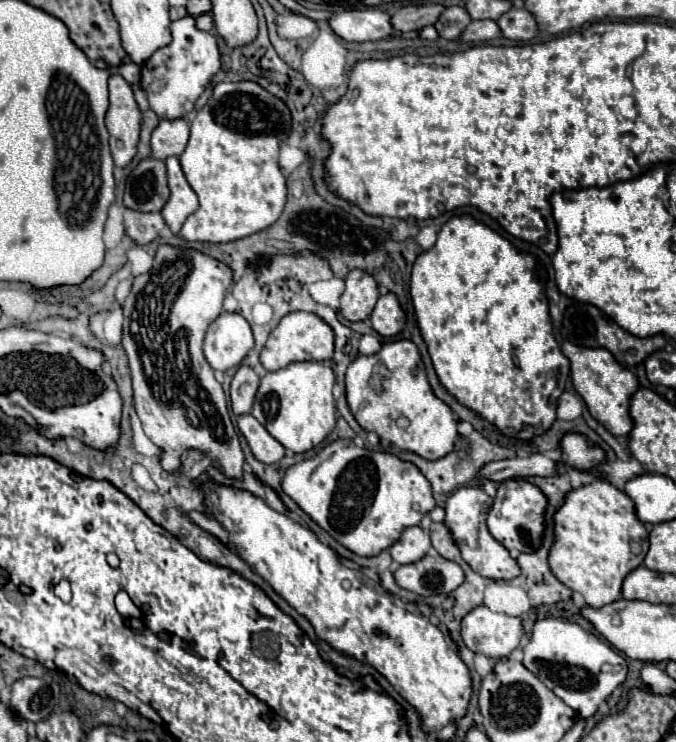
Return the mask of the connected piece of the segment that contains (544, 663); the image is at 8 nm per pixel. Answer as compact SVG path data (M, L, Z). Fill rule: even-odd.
M543 618L533 624L531 640L523 648L523 666L533 672L549 690L553 690L557 698L571 706L581 718L593 716L599 704L605 702L627 676L625 660L609 644L591 632L585 632L577 624L557 618ZM605 662L619 666L619 672L601 672Z

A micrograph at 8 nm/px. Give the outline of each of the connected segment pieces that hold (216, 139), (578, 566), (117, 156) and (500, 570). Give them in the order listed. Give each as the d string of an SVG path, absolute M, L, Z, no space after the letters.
M219 82L207 104L191 122L187 148L179 156L187 182L199 196L199 208L185 220L181 236L189 242L231 242L269 228L279 216L287 200L287 184L279 168L279 138L291 132L291 112L281 98L273 98L257 82Z
M597 478L591 484L585 484L581 488L571 490L565 494L565 502L561 508L553 514L553 532L555 540L549 550L549 568L553 574L573 592L579 592L585 602L593 608L601 608L609 602L615 602L621 598L621 584L623 578L635 570L637 566L643 564L643 558L649 550L649 538L647 538L647 528L637 520L635 516L635 506L631 498L615 488L611 482Z
M117 72L109 76L109 110L105 124L109 130L109 146L115 166L127 166L137 152L141 112L131 86Z
M465 486L465 488L457 488L449 498L447 498L447 506L445 506L445 524L449 526L455 542L461 548L463 560L481 576L485 578L493 578L493 580L513 580L517 578L519 572L519 564L517 560L513 560L509 556L509 550L505 546L501 546L487 530L485 524L485 514L491 506L491 498L481 490L481 488L473 488L473 486Z

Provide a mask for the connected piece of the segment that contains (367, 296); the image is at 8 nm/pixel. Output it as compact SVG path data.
M351 270L345 278L345 292L341 296L339 312L351 322L365 320L369 318L377 298L379 290L373 276L363 270Z

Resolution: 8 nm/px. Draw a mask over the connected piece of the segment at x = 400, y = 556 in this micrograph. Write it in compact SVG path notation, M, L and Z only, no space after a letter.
M409 526L403 530L399 540L389 548L389 552L395 562L411 564L421 560L429 552L429 548L431 548L429 534L419 526Z

